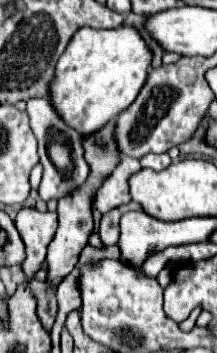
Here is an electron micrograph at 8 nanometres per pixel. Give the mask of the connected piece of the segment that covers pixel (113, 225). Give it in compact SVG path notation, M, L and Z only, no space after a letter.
M129 202L125 206L119 206L119 208L113 208L111 212L107 212L103 218L101 218L101 226L99 226L99 236L101 236L101 242L103 244L115 244L119 240L119 218L125 214L125 212L131 212L131 210L141 210L141 206L137 202Z

